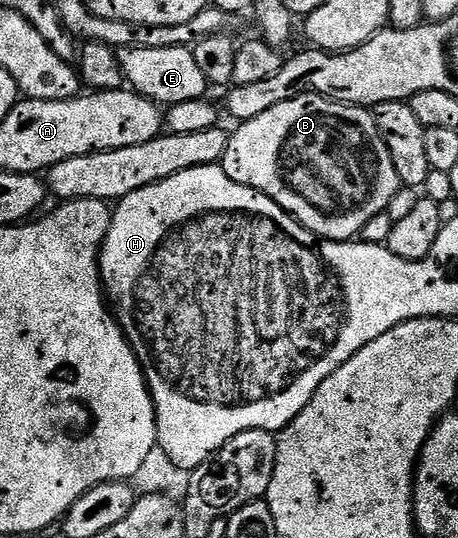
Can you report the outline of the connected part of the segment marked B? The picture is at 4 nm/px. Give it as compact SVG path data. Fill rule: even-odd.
M308 94L293 98L289 102L281 102L277 106L273 106L273 110L265 110L265 114L257 114L257 118L242 121L236 128L239 129L236 132L232 131L227 137L227 149L221 161L223 172L229 178L233 178L233 182L237 182L241 186L249 186L253 190L265 194L273 202L277 202L277 206L281 206L281 210L289 213L301 227L308 228L320 240L354 241L362 233L365 222L369 222L369 218L377 218L377 214L387 211L393 194L397 194L397 190L401 186L397 166L393 166L393 158L389 154L389 146L385 146L385 142L377 130L375 117L366 107L338 104L336 100L330 100L327 96Z

